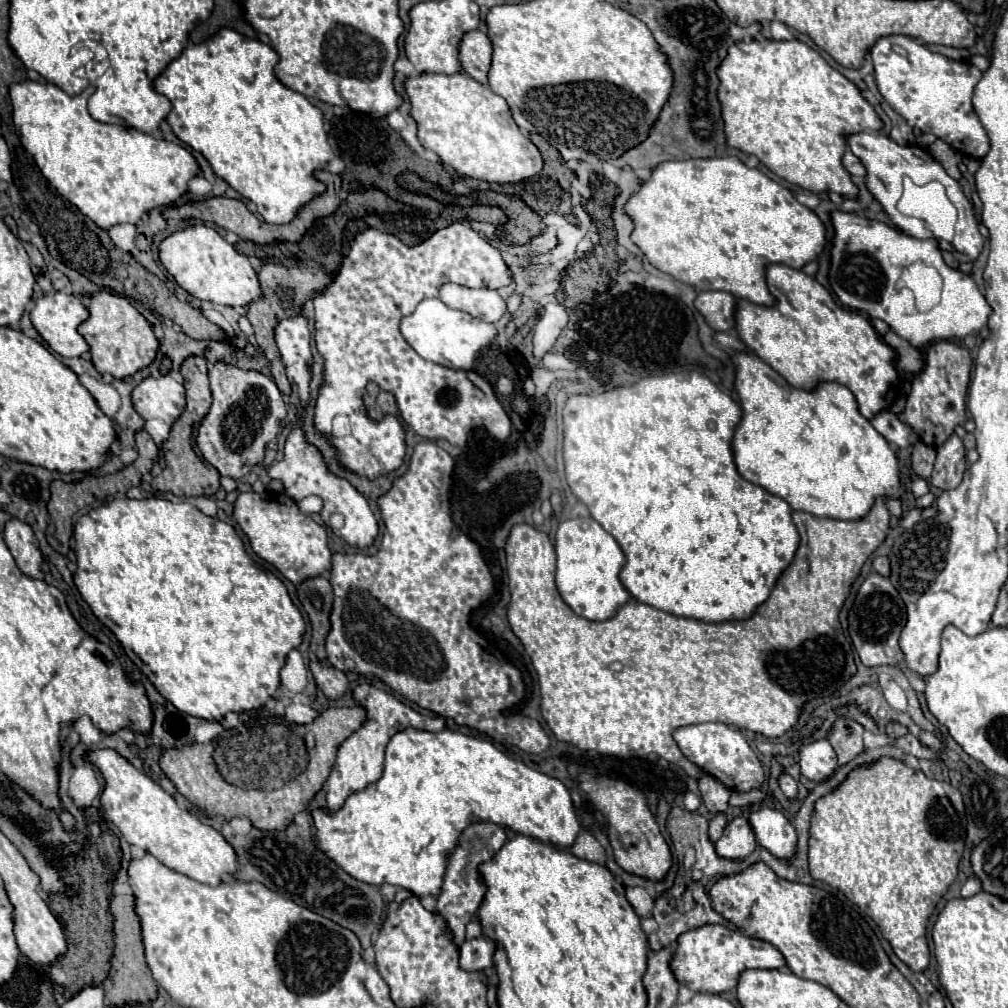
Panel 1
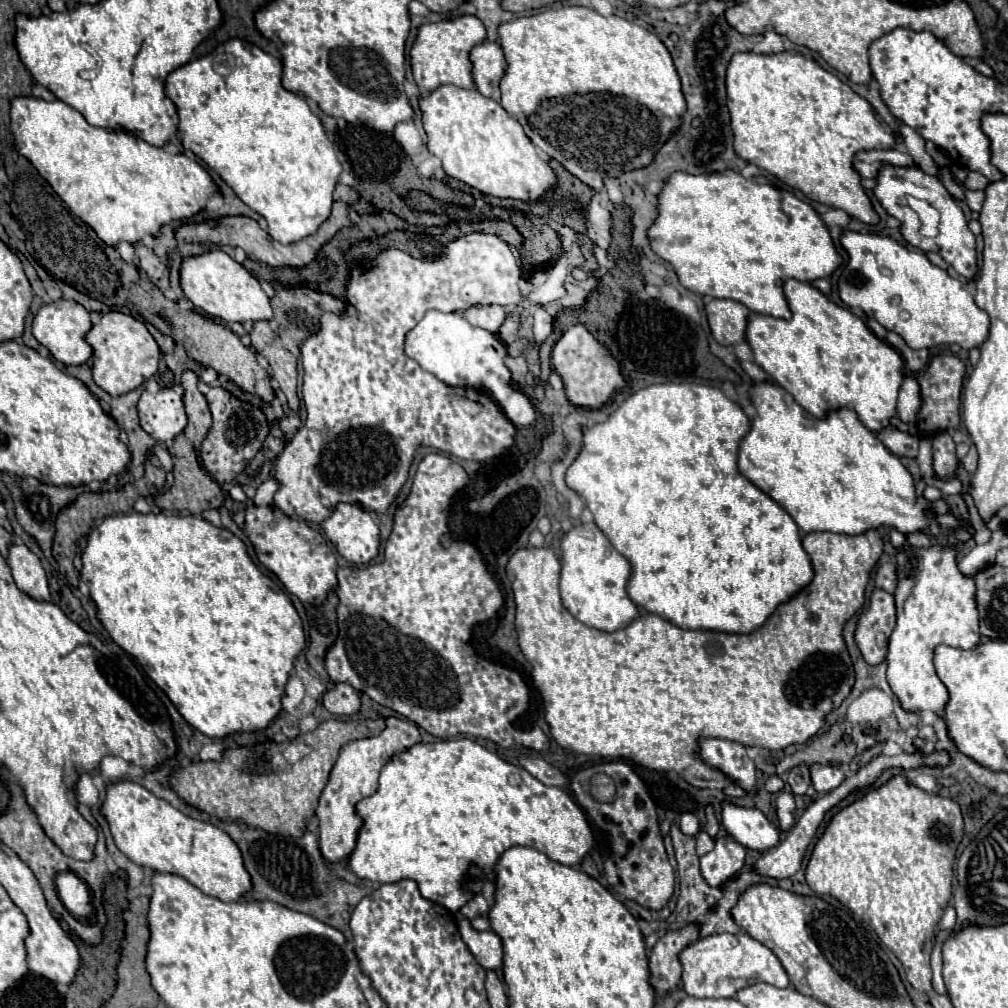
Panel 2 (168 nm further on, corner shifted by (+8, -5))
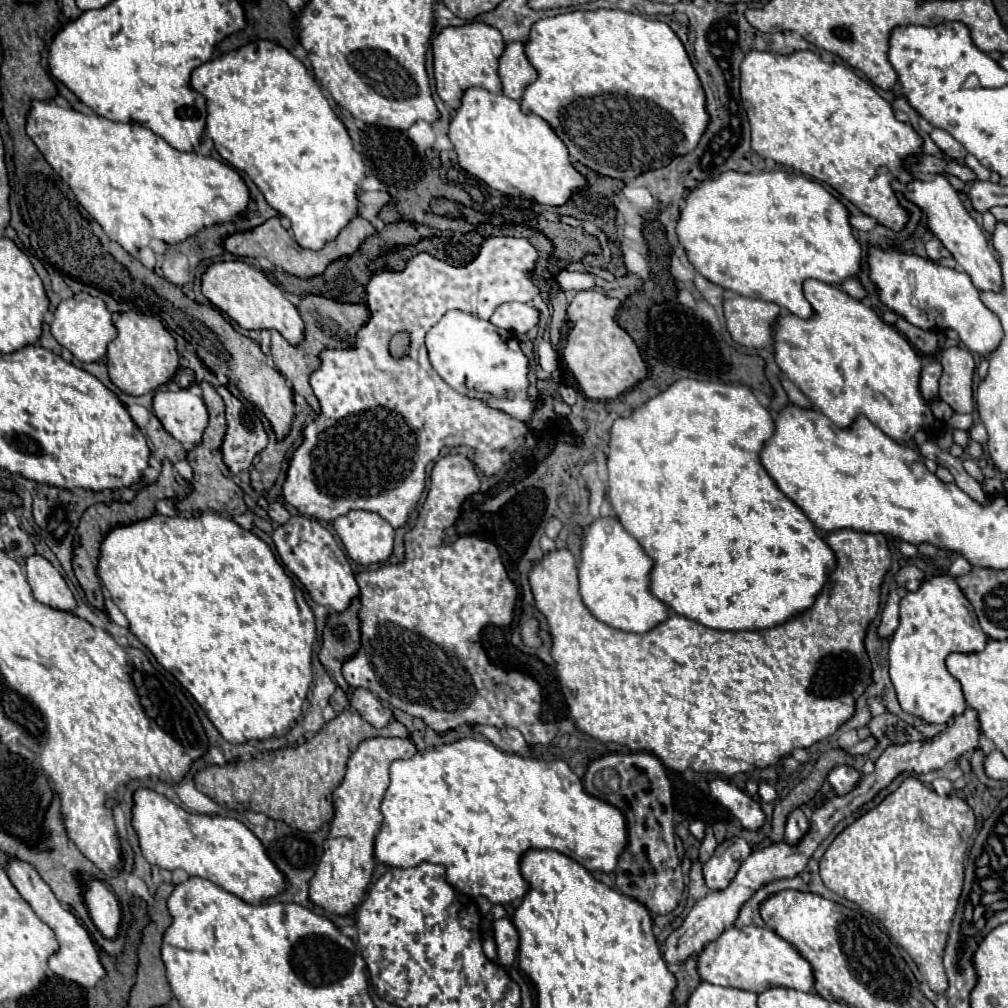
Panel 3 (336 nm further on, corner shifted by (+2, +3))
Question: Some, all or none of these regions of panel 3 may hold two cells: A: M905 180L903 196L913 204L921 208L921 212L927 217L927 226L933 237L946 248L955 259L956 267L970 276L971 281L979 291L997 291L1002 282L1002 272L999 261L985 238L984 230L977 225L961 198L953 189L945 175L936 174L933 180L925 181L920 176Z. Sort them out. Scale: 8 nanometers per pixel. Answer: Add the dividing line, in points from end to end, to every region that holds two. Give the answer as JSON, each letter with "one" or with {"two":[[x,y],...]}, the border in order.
{"A":"one"}

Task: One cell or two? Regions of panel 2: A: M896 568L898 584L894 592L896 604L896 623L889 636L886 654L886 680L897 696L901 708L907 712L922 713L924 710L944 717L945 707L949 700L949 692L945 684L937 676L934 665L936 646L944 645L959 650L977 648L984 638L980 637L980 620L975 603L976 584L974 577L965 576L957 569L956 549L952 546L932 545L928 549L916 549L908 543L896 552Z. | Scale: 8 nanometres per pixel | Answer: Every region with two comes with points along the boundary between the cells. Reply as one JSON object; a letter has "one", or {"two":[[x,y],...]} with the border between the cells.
{"A":"one"}

